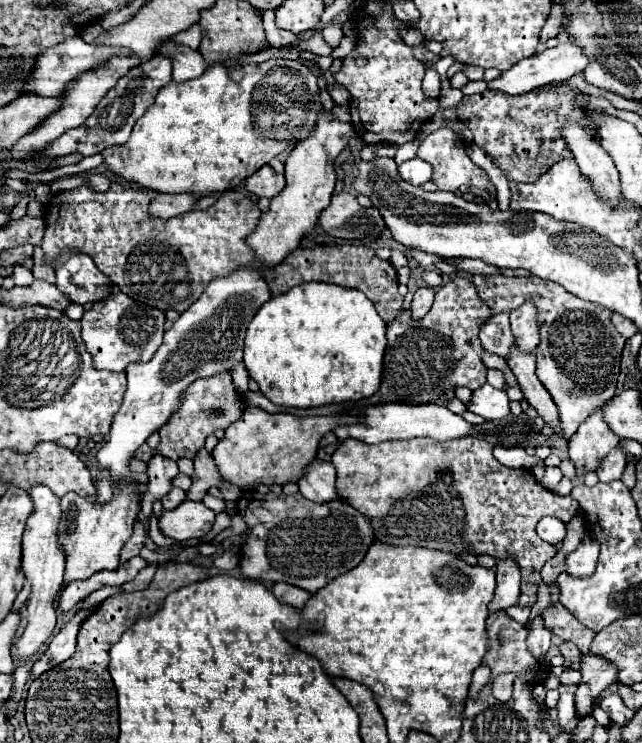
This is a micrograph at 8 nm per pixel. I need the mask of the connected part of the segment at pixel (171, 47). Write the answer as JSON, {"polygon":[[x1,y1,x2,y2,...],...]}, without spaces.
{"polygon":[[173,41,163,43,159,53,171,55,171,59,173,59,173,81,175,83,195,79,195,77,203,75,203,71,207,69,207,63,203,61,199,51,187,49,187,47,177,47]]}

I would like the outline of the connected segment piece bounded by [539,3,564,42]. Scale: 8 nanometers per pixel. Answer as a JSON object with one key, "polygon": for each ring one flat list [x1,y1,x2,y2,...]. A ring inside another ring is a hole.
{"polygon":[[553,3,547,21,540,33,540,42,546,42,558,35,559,28,563,21,562,18,564,18,563,7,559,4]]}

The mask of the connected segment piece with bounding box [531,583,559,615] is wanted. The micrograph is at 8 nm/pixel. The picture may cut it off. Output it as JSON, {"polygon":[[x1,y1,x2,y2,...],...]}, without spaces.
{"polygon":[[541,583,541,587,539,587,539,599,537,599,537,603,535,603,535,607,531,609,531,613,535,615,535,613,539,613,539,609,543,609,543,607,547,607,547,605,553,605,553,603,557,603,559,601,559,591,557,591,557,585,545,585,545,583]]}

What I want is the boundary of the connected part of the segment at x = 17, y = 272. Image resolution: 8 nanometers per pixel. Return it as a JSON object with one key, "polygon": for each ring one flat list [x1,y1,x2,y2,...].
{"polygon":[[20,265,14,267,12,278,17,286,29,286,34,281,32,271]]}

